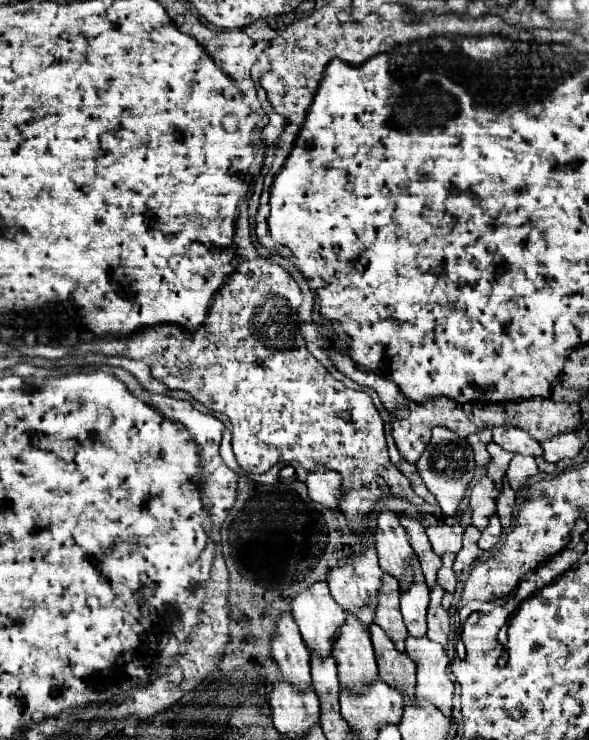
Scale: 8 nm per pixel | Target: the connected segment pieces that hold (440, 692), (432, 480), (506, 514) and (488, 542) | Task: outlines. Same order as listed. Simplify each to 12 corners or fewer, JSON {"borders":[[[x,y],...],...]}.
{"borders":[[[408,637],[416,693],[450,715],[450,657],[428,637]],[[444,427],[416,463],[444,515],[474,477],[466,439]],[[504,481],[496,499],[502,527],[512,523],[516,493]],[[482,531],[480,549],[492,549],[500,541],[500,531]]]}

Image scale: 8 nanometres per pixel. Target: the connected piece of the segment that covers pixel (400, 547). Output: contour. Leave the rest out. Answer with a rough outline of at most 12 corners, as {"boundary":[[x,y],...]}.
{"boundary":[[382,509],[376,549],[382,571],[408,587],[412,547],[398,515]]}

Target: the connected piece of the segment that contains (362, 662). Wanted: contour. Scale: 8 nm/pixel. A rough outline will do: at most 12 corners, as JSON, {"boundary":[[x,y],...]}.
{"boundary":[[352,613],[332,645],[340,687],[378,675],[370,633]]}

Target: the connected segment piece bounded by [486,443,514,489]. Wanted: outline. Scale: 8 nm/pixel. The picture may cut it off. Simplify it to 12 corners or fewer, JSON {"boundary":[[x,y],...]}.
{"boundary":[[488,443],[488,477],[500,489],[514,455]]}

